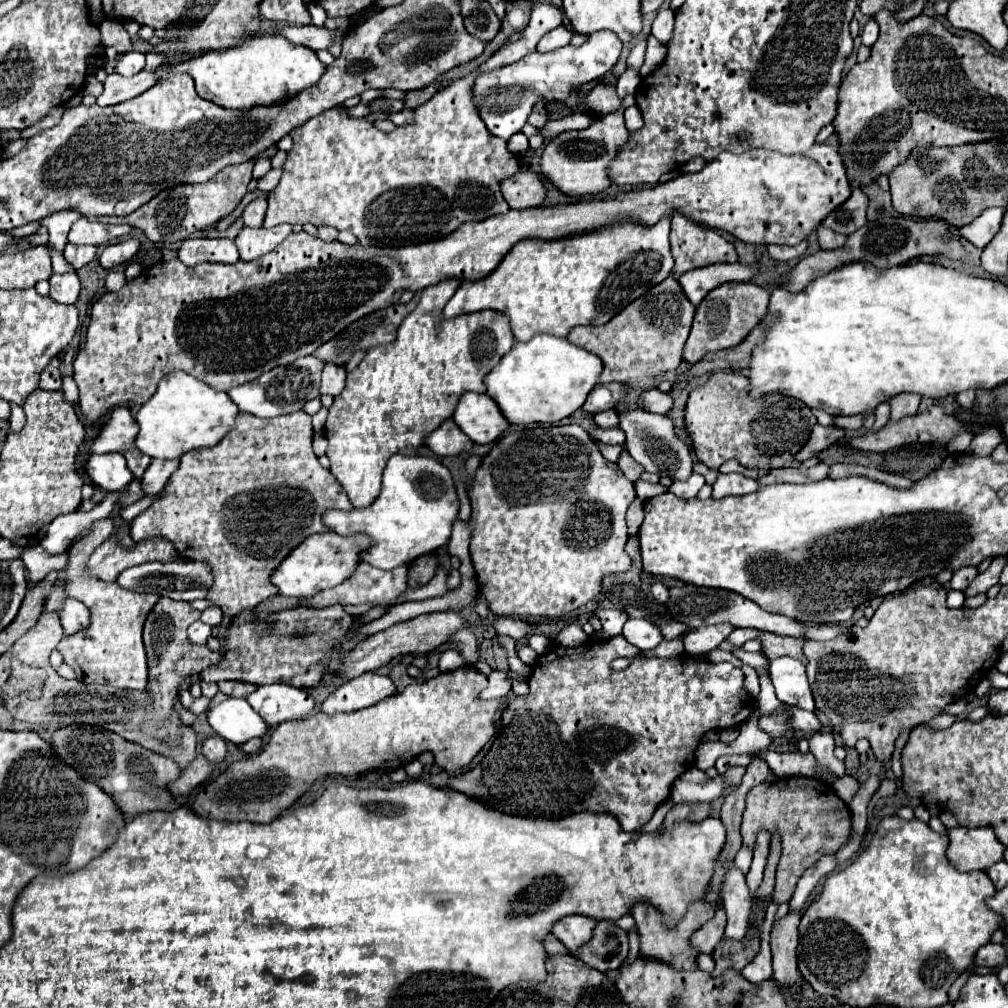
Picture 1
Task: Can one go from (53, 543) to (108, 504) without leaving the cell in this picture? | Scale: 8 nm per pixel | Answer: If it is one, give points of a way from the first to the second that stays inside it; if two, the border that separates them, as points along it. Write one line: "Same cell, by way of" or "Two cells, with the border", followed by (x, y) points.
Same cell, by way of (84, 518)

